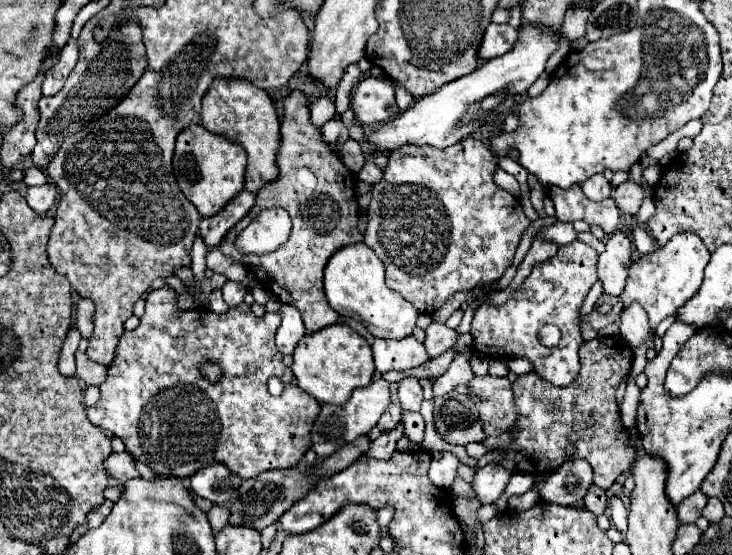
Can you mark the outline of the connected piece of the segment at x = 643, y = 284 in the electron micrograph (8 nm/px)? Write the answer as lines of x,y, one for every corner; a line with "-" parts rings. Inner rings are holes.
682,232
682,234
672,236
662,248
656,248
654,252
650,252
650,254
638,258
636,262
632,262
630,274
628,274
628,280
626,280
626,288
622,292
622,302
624,302
624,306
630,306
634,300
640,302
642,308
648,312
650,326
652,326
652,334
650,334
647,343
634,350
634,366
632,366
634,376
644,372
644,366
648,362
646,352
650,348
654,348
653,340
656,326
664,318
674,316
676,310
698,292
708,260
710,260
710,252
706,250
704,242
692,232

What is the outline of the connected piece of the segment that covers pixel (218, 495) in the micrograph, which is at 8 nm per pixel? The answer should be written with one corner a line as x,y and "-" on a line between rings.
212,464
202,470
198,470
192,476
192,490
194,494
214,502
214,504
224,504
232,498
232,494
240,486
240,478
234,476
224,464

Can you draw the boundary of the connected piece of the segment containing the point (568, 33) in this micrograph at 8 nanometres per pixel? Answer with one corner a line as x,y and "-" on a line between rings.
570,6
568,14
564,16
560,34
564,34
568,40
582,38
586,34
586,22
588,22
590,10
592,10
590,6

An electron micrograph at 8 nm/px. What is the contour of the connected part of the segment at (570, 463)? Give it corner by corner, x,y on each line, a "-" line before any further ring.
574,458
574,460
566,460
536,490
540,498
544,498
550,504
570,506
574,502
584,500
584,494
592,484
592,476
594,476
592,466
586,460

